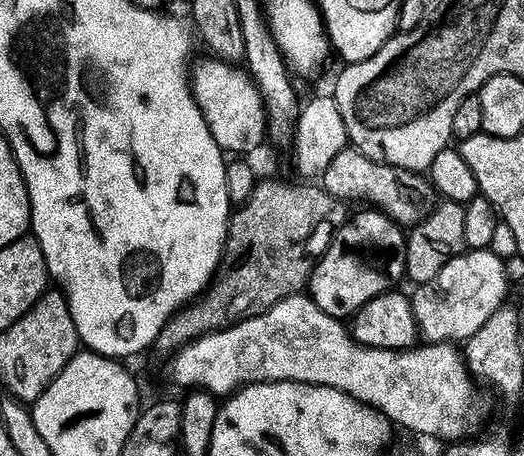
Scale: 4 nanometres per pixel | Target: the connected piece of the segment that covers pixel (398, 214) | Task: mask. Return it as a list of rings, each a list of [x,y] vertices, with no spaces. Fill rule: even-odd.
[[[353,147],[340,150],[328,163],[328,167],[320,174],[320,184],[331,198],[339,197],[342,201],[367,201],[367,206],[381,211],[391,222],[399,221],[405,227],[413,227],[430,214],[432,200],[430,196],[435,196],[436,190],[430,184],[429,176],[412,169],[397,169],[394,165],[385,165],[382,161],[368,159],[361,151]]]

